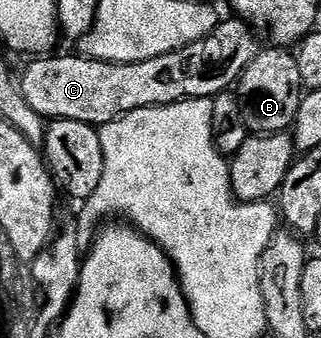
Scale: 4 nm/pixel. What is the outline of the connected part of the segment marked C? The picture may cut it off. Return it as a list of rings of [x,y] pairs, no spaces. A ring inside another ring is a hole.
[[[221,19],[209,36],[190,42],[190,46],[142,62],[111,64],[105,60],[89,60],[83,54],[48,54],[33,59],[24,76],[22,72],[26,102],[48,122],[73,120],[103,126],[134,110],[217,96],[239,81],[258,51],[257,33],[252,25],[246,20],[231,19]]]

